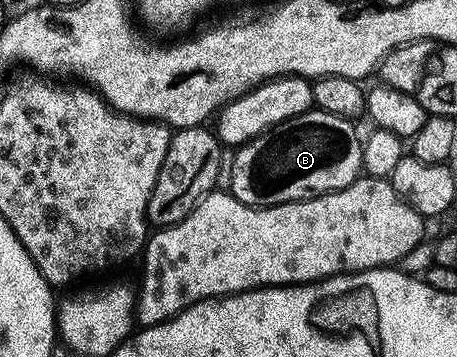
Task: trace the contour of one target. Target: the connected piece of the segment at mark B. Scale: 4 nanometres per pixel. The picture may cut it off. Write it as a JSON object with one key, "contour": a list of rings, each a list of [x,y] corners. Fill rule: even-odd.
{"contour":[[[313,109],[263,131],[236,151],[230,194],[251,207],[273,207],[279,203],[317,199],[319,195],[346,189],[362,175],[362,135],[361,132],[356,132],[356,126],[353,120]]]}

